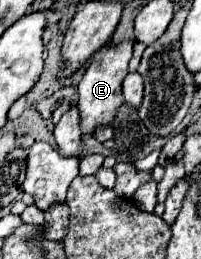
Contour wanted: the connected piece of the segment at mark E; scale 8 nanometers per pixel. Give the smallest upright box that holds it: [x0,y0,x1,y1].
[78,42,134,136]

